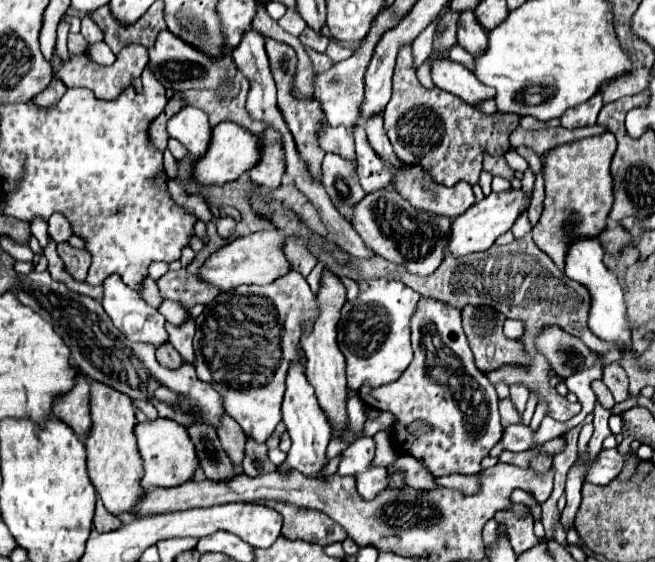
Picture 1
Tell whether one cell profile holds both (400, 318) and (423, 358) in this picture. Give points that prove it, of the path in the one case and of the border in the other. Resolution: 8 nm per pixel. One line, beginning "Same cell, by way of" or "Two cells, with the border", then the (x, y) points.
Two cells, with the border (378, 388), (398, 380), (410, 367), (414, 359), (414, 351), (411, 345), (411, 319), (414, 317), (421, 297)

